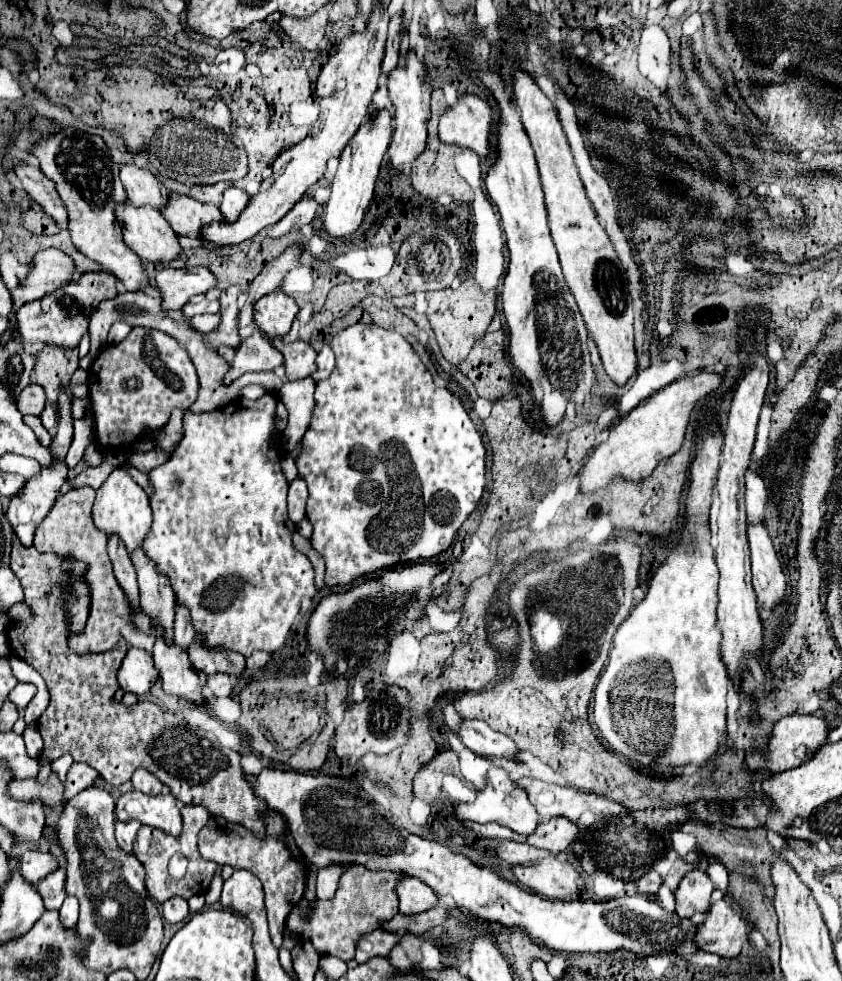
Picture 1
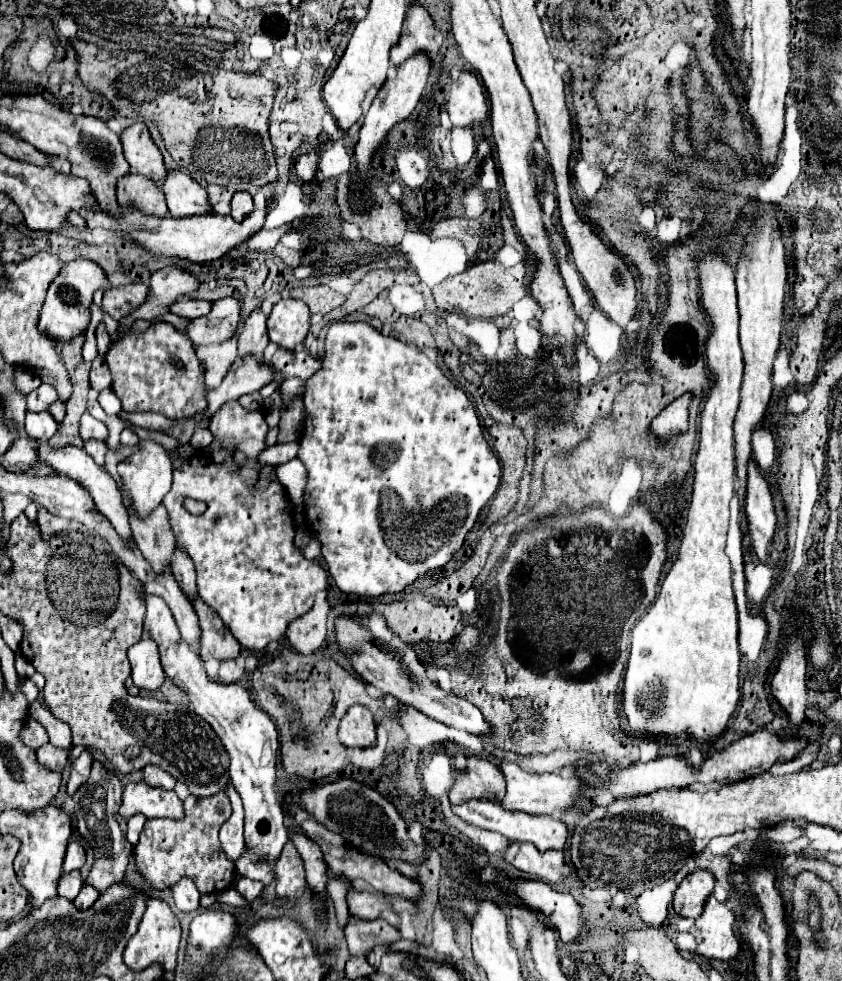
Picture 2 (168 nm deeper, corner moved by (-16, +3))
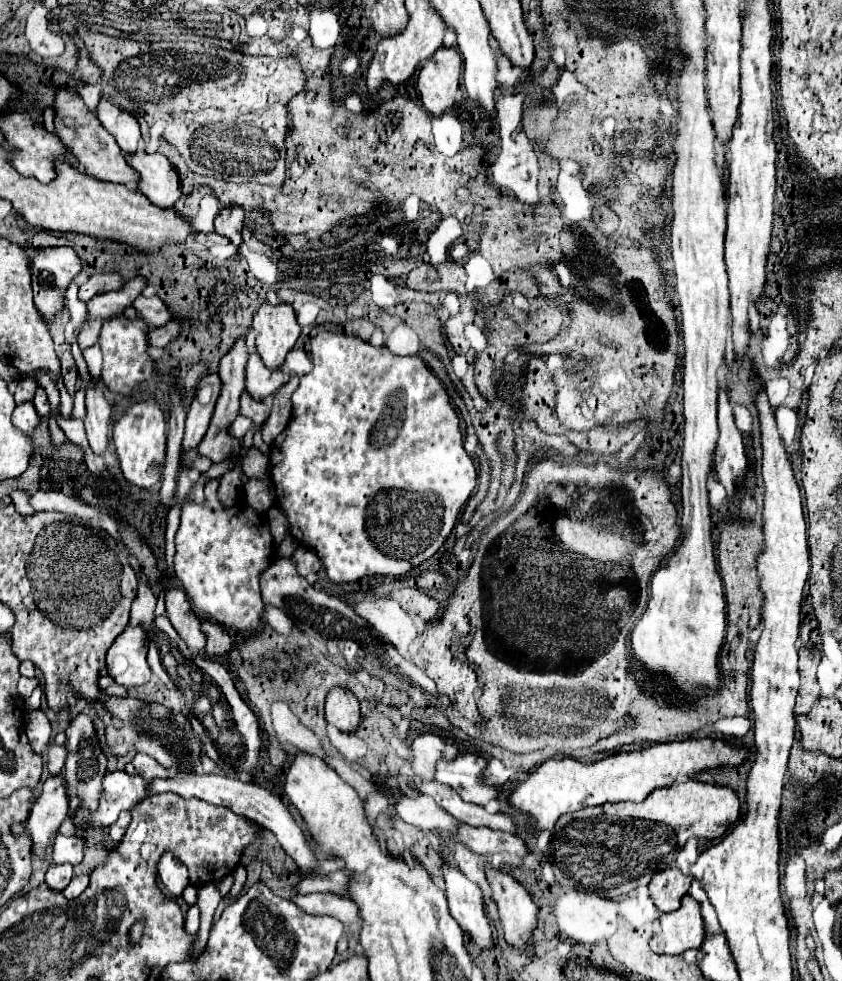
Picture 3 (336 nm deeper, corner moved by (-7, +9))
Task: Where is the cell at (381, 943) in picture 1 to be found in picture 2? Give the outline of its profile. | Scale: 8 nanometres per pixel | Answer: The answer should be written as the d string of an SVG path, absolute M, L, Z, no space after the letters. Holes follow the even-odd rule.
M350 916L350 922L344 934L352 956L368 956L374 950L374 946L390 946L402 938L398 928L390 926L382 918L364 922L364 920L358 920L356 916Z

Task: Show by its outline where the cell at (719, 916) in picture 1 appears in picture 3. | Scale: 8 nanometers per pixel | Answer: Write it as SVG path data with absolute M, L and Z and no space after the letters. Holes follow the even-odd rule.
M689 894L683 896L679 910L661 914L661 930L649 940L655 954L681 954L689 948L699 948L703 942L703 918L699 902Z

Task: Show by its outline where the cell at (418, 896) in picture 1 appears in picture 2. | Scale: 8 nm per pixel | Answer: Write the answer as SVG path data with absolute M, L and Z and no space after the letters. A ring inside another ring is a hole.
M306 818L300 822L302 826L302 832L306 832L312 840L316 840L324 852L324 860L330 868L332 874L336 876L346 876L348 880L358 880L362 878L364 882L368 882L376 892L382 892L382 894L396 894L396 896L404 896L408 900L420 900L424 894L422 894L422 886L420 882L416 882L414 878L408 878L404 876L400 870L396 868L390 868L384 860L380 858L374 858L374 856L368 856L368 854L360 854L352 848L344 848L344 840L340 834L332 834L330 830L326 830L322 824L316 824L312 818Z

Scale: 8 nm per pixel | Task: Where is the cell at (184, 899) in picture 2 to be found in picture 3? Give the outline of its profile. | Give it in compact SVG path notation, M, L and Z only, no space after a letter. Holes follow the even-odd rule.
M165 852L159 858L157 872L159 872L159 876L171 896L181 896L183 890L189 886L187 866L183 862L179 862L171 852Z

